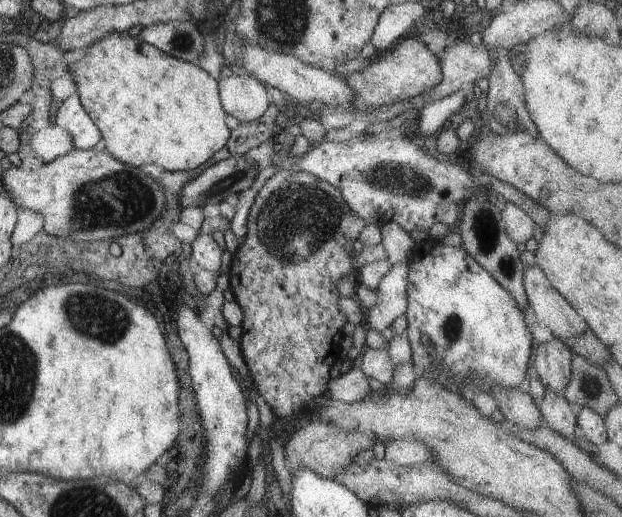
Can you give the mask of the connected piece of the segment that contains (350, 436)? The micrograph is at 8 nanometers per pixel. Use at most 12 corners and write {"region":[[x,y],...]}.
{"region":[[310,421],[284,445],[296,474],[332,480],[376,442]]}

